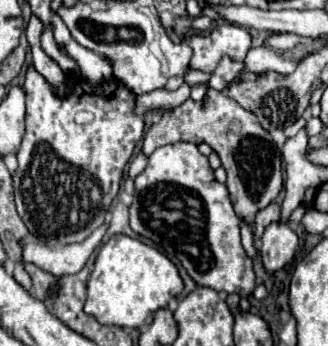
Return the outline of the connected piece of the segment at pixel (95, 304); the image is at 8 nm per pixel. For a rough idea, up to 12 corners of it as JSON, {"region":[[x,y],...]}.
{"region":[[128,235],[110,237],[84,311],[144,329],[180,295],[176,265]]}

